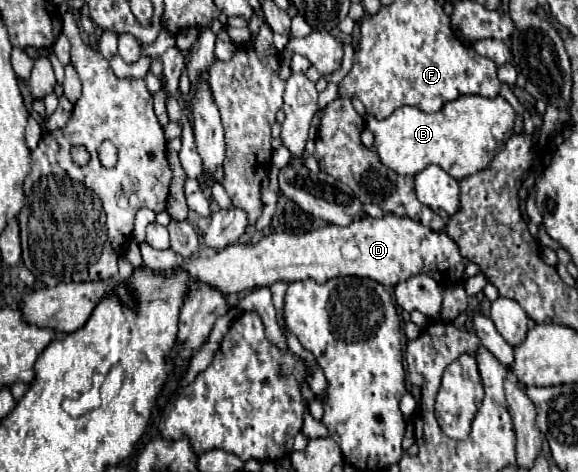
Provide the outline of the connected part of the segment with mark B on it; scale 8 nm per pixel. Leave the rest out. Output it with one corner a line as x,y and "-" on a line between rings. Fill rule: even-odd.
462,95
436,113
400,107
386,119
368,119
368,129
376,137
374,147
380,161
398,175
416,175
428,163
436,163
454,179
462,179
488,167
500,151
500,145
512,137
514,119
516,113
504,97
488,99
480,95

